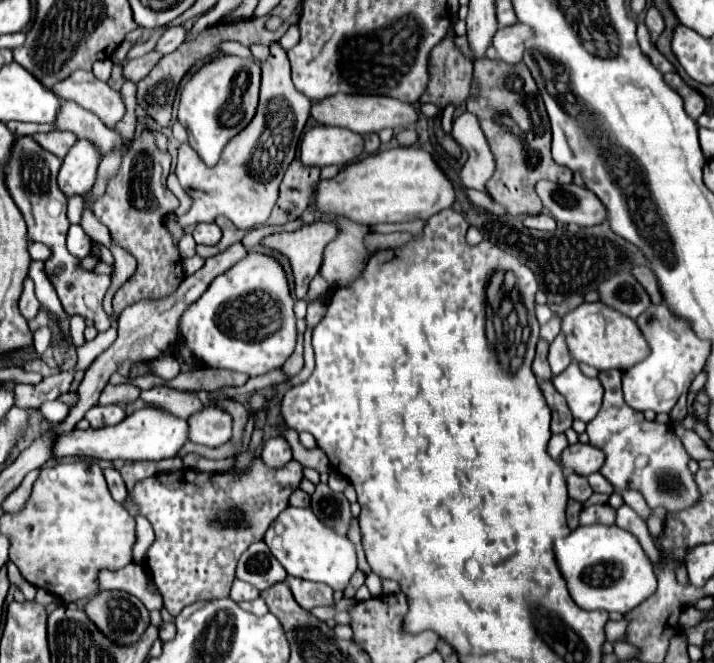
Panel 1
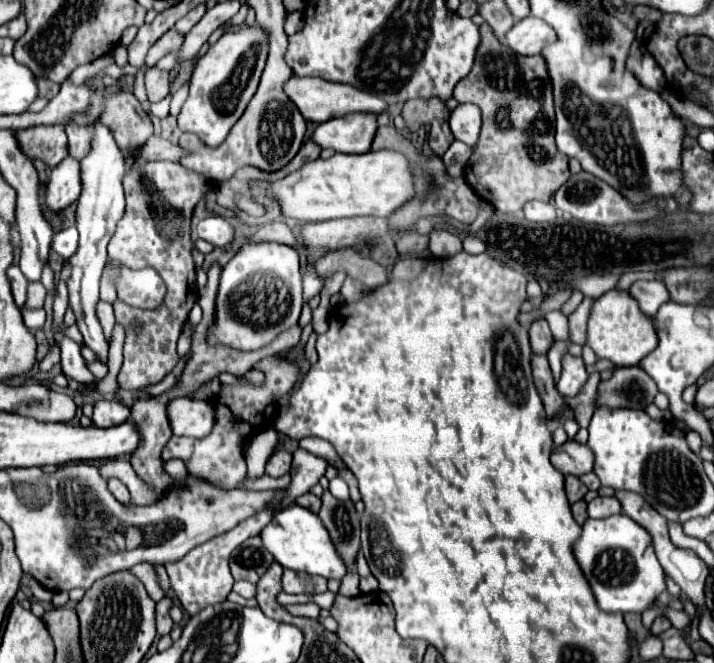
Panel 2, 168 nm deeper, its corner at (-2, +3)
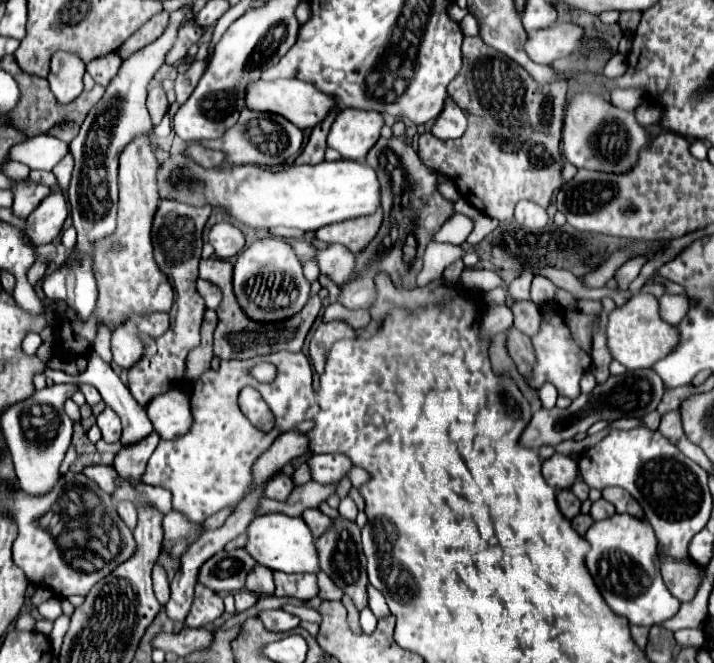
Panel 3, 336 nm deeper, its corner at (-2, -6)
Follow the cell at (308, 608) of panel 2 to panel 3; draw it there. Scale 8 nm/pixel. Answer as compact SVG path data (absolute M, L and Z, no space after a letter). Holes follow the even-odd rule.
M265 610L265 612L259 612L259 618L265 624L265 628L267 630L273 630L273 632L293 630L301 622L297 616L285 612L285 610Z

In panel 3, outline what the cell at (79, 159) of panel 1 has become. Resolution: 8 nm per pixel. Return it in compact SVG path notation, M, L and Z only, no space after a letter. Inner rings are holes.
M59 186L51 188L51 194L35 208L35 212L27 218L27 236L35 246L47 244L61 234L63 222L69 216L67 198Z

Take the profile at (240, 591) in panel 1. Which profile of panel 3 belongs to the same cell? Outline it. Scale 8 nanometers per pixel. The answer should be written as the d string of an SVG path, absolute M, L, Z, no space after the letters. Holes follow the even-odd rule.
M239 590L239 592L235 592L233 596L235 596L237 612L243 612L243 610L255 606L255 604L257 604L257 598L259 598L257 594L253 594L253 592L249 592L249 590Z

